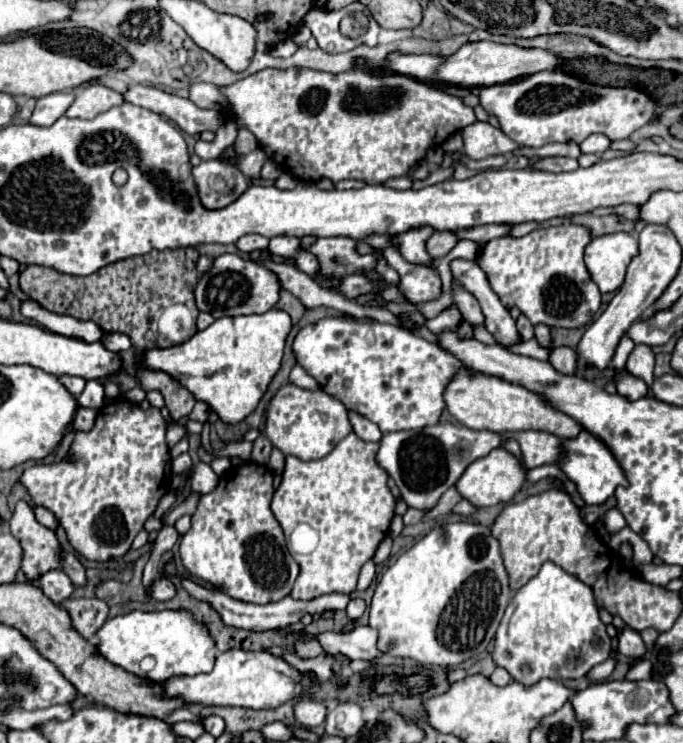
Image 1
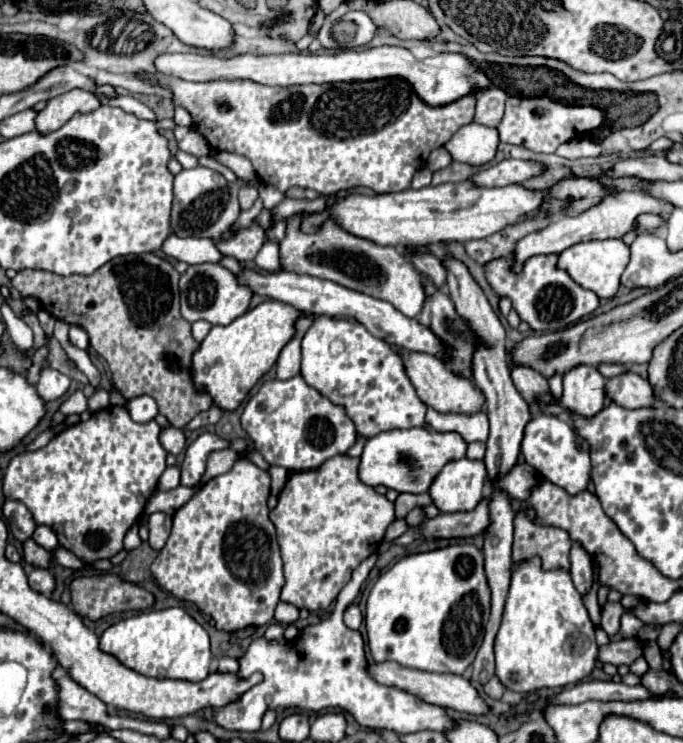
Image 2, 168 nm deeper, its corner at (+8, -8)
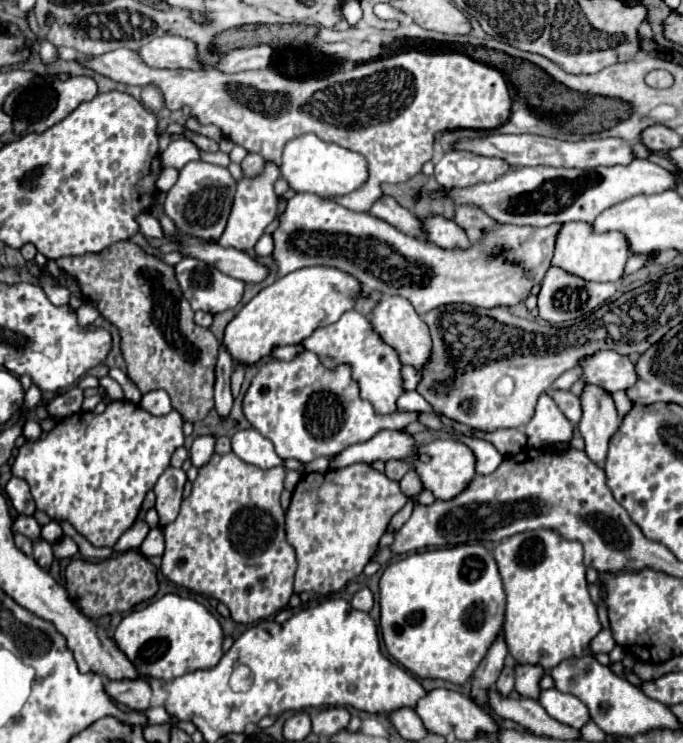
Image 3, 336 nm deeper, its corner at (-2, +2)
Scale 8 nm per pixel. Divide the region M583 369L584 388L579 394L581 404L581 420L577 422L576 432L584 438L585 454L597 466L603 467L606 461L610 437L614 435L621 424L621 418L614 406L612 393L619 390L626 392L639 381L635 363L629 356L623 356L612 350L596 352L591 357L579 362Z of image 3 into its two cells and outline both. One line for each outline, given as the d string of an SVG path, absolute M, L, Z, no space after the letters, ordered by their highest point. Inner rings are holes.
M612 350L596 352L579 365L583 369L583 381L602 386L611 393L626 392L640 379L633 360Z
M585 382L579 394L581 420L577 422L576 432L584 438L585 454L599 467L606 461L610 437L621 424L612 397L602 386L589 382Z

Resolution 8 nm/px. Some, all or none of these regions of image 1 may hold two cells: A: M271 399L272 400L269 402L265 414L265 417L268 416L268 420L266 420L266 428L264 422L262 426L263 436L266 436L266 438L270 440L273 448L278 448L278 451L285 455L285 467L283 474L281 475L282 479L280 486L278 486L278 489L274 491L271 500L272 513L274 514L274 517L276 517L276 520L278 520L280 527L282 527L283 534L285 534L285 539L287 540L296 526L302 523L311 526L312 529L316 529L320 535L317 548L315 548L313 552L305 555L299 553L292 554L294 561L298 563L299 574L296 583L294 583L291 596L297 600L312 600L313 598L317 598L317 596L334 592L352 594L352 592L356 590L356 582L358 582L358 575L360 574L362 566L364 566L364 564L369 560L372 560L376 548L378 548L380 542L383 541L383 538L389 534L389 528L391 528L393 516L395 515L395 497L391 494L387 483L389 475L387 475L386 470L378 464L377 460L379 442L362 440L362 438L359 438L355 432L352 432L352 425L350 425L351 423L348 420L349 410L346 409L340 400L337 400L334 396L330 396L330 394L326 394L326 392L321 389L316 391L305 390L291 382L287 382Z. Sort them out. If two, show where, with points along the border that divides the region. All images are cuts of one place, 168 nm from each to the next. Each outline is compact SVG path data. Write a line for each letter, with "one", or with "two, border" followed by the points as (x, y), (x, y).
A: two, border (351, 431), (326, 455), (318, 459), (305, 461), (293, 455), (285, 455)

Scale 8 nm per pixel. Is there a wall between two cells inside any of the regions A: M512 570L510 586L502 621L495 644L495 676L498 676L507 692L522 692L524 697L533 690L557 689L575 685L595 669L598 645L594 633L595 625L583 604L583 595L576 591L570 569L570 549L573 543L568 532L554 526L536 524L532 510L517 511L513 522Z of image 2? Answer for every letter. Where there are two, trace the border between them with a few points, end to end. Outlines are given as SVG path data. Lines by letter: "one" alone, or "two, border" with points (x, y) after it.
A: two, border (513, 562), (536, 555), (544, 569), (568, 569)

